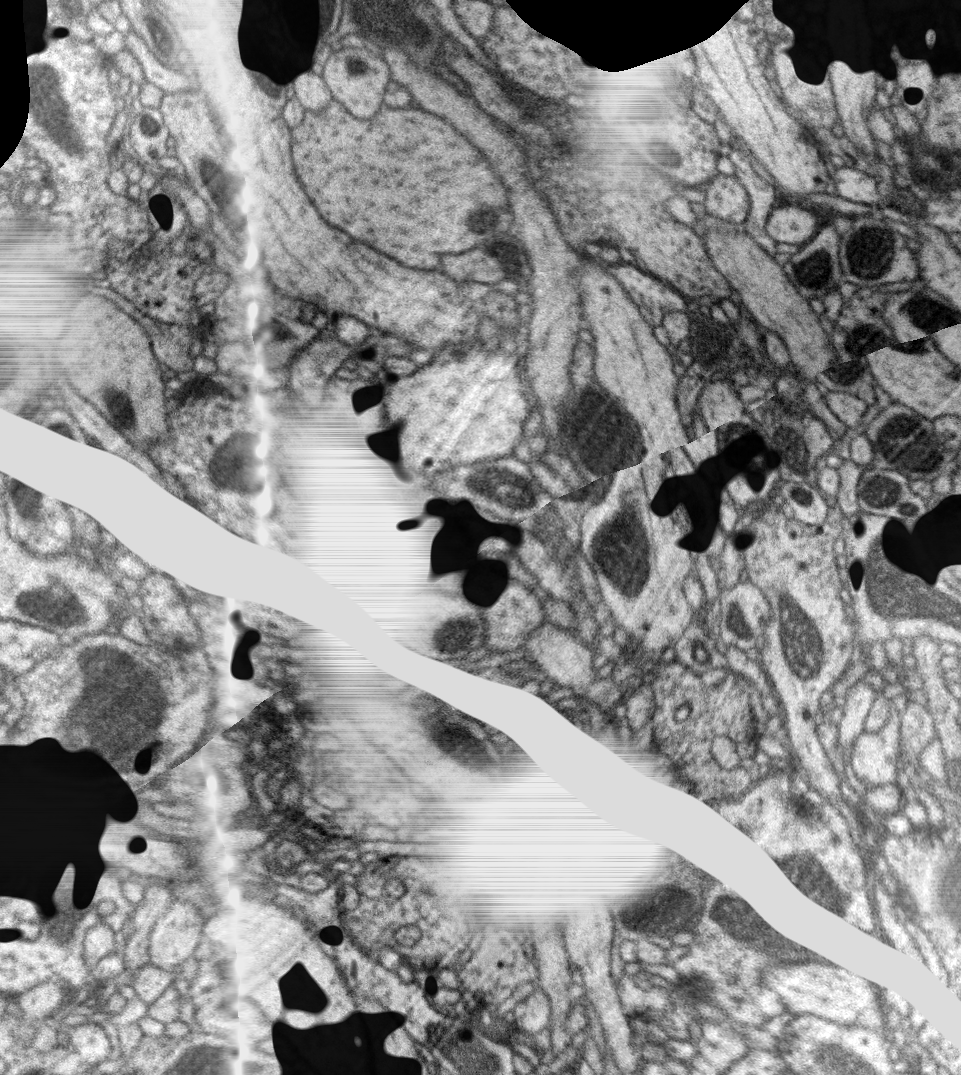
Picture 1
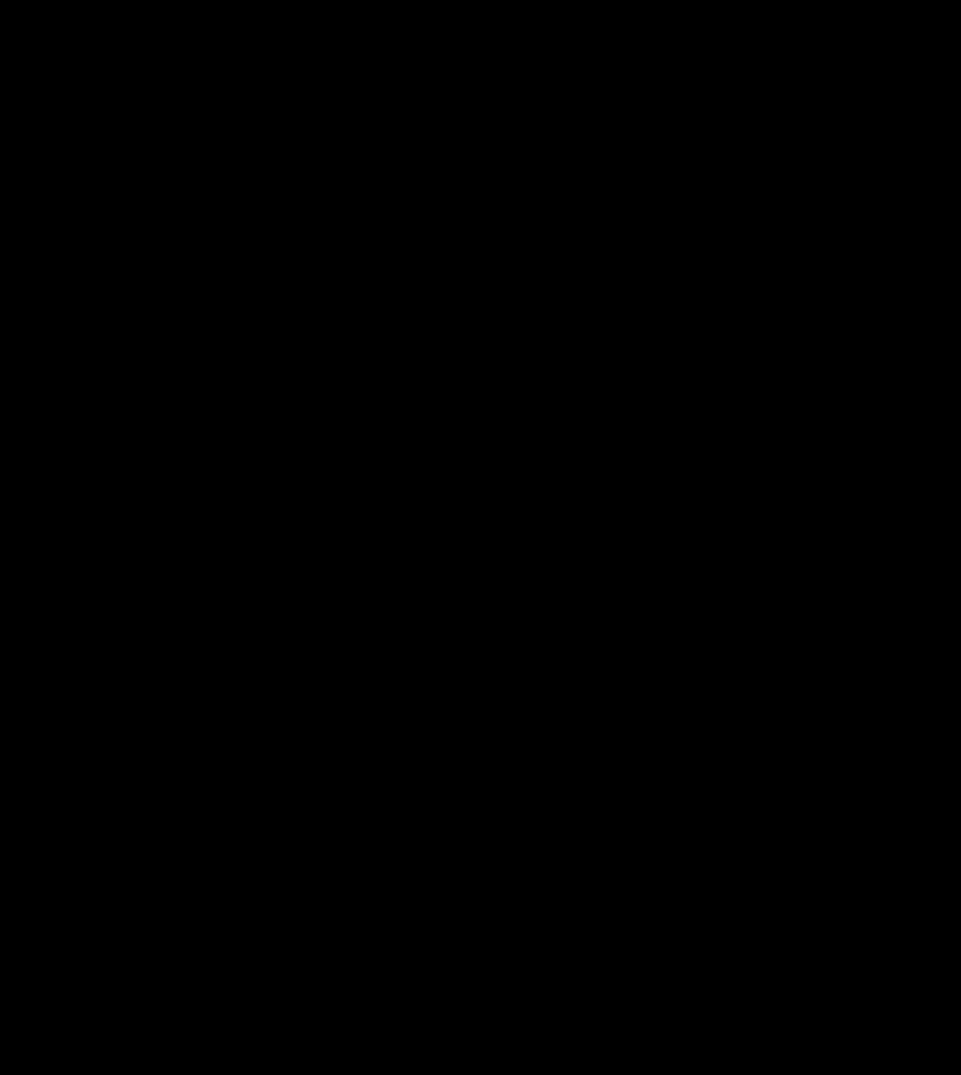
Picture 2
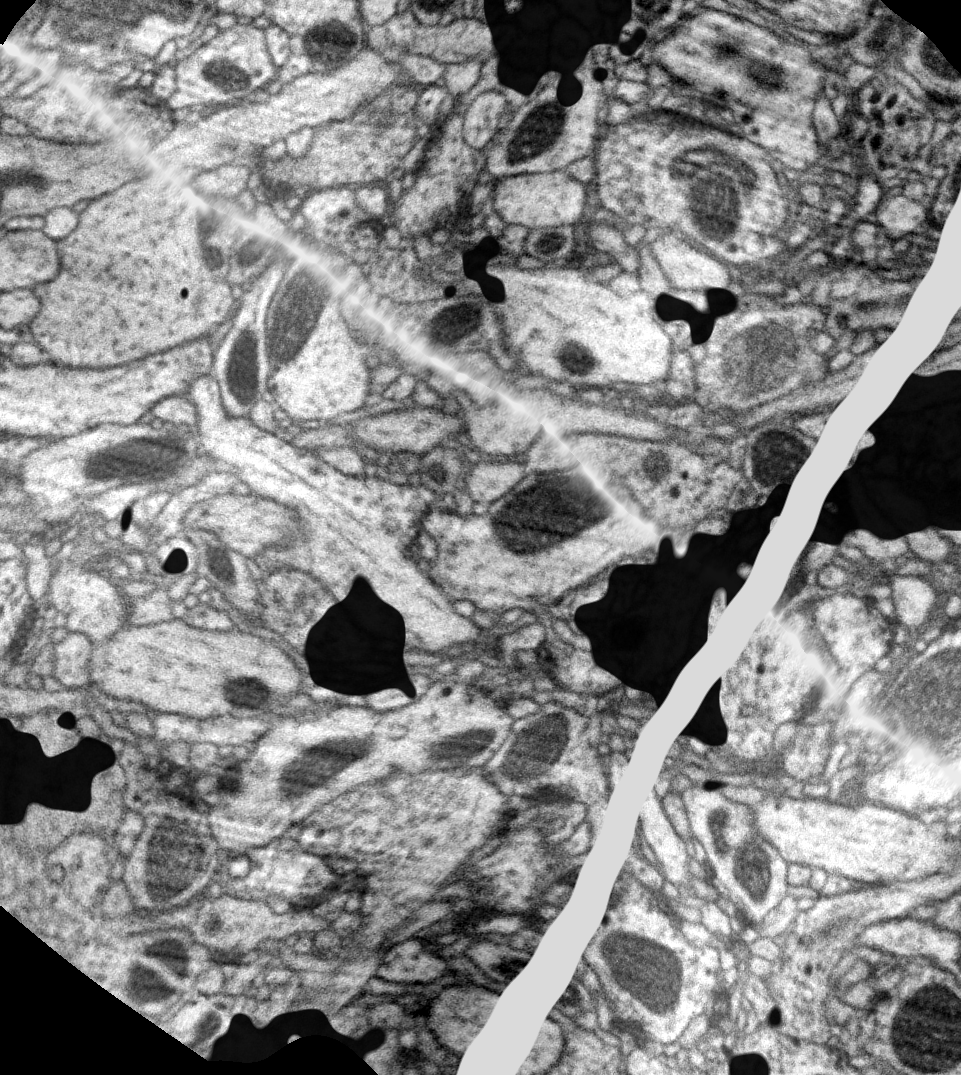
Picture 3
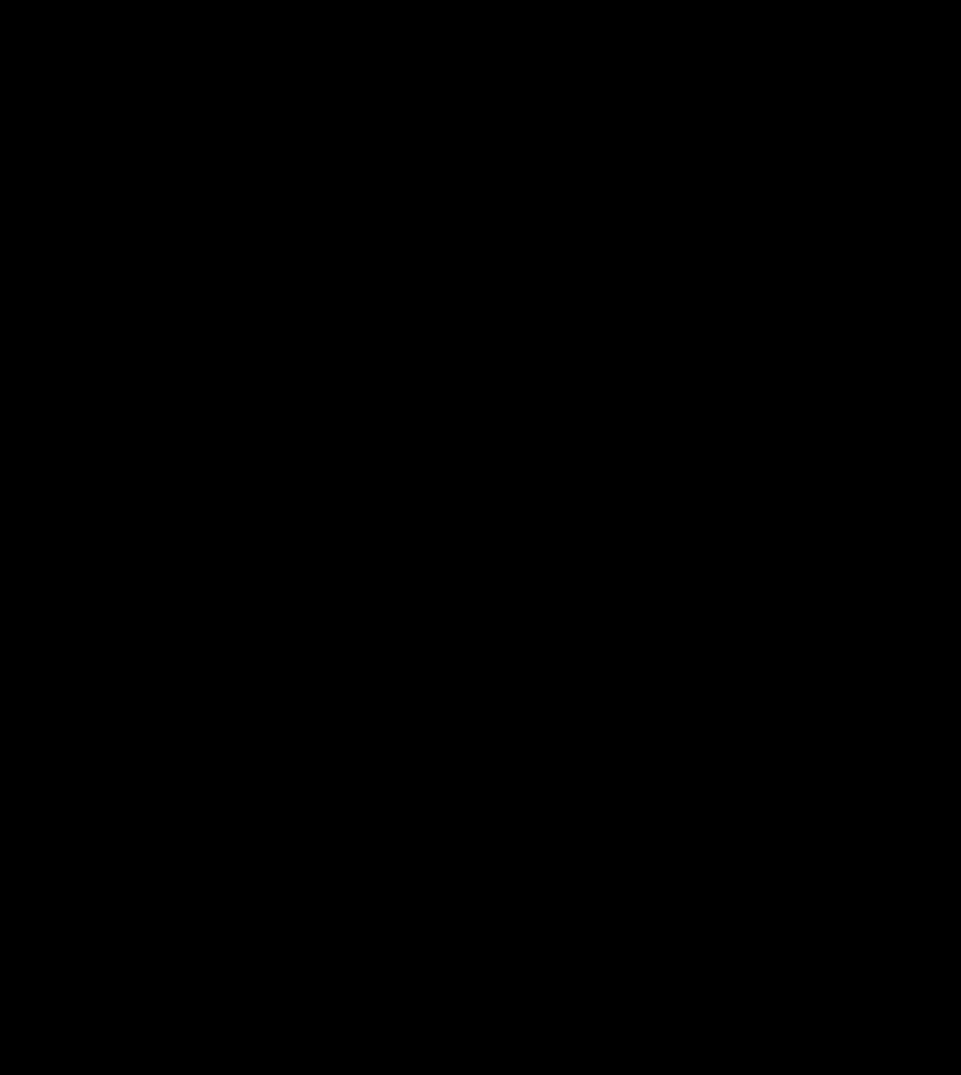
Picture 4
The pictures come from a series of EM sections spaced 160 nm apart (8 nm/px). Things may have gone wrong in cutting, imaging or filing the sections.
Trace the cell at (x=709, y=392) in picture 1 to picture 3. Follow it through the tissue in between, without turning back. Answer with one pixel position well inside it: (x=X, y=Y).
(x=545, y=202)

